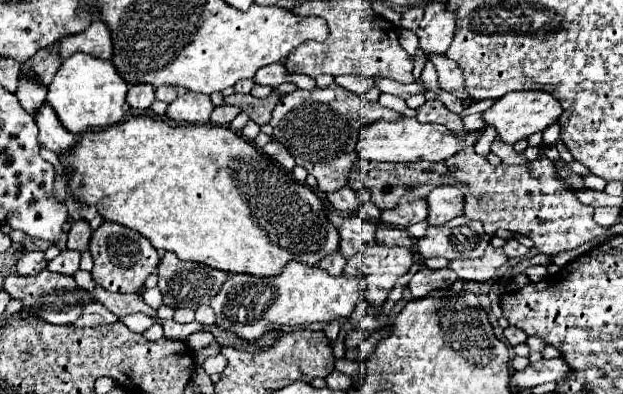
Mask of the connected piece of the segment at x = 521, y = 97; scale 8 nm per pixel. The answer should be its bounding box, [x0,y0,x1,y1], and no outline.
[484,92,562,144]

